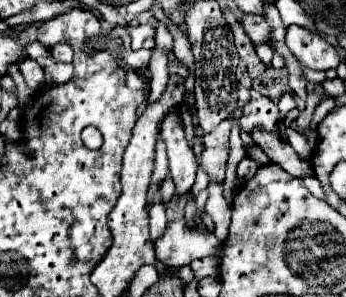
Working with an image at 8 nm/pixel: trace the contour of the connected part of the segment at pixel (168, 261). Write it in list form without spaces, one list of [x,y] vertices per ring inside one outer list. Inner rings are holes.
[[[185,219],[171,221],[165,233],[155,241],[155,257],[165,267],[183,267],[195,259],[217,255],[221,241],[205,227],[189,229]]]

